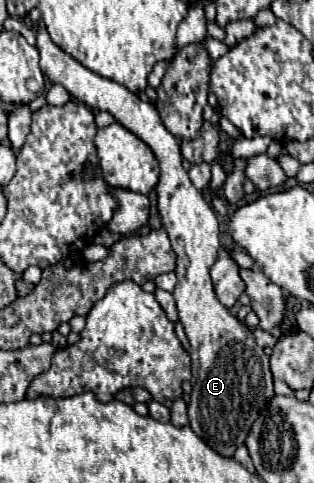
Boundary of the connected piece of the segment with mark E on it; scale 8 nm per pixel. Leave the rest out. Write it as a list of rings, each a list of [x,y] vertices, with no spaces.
[[[33,22],[31,30],[37,36],[37,50],[41,54],[39,64],[43,74],[53,84],[61,84],[73,98],[87,104],[91,110],[109,112],[119,124],[141,138],[153,150],[159,162],[161,176],[155,188],[157,208],[177,254],[175,274],[179,282],[173,290],[173,296],[177,302],[179,320],[183,322],[187,340],[191,344],[193,392],[189,402],[189,422],[191,430],[207,446],[225,458],[233,458],[233,452],[245,444],[253,422],[265,404],[275,396],[275,392],[273,376],[269,370],[269,356],[265,356],[263,348],[257,346],[253,332],[217,300],[213,290],[209,270],[221,250],[217,216],[205,202],[203,194],[189,180],[187,170],[181,166],[183,156],[179,150],[179,140],[165,128],[157,108],[149,102],[143,102],[125,86],[87,70],[83,64],[55,46],[39,22]]]

